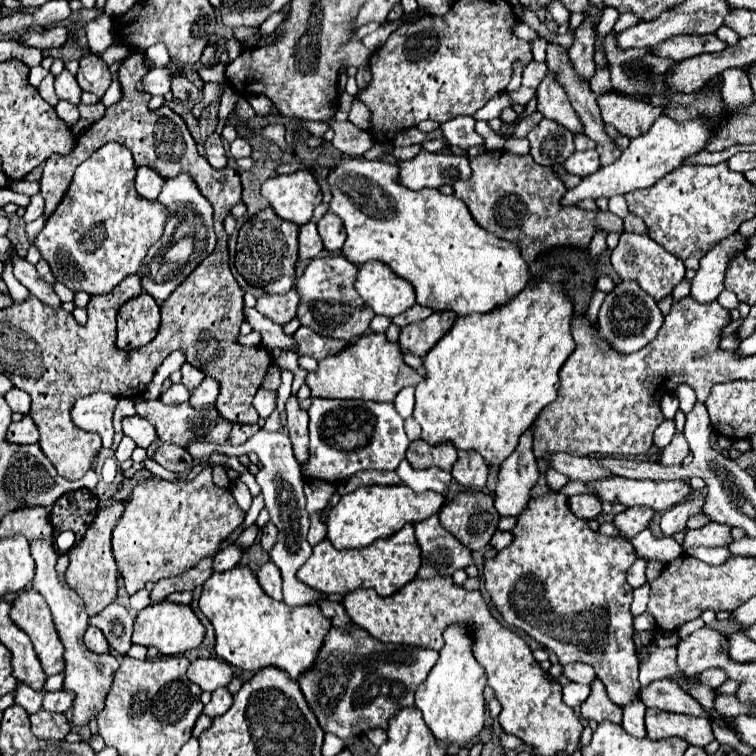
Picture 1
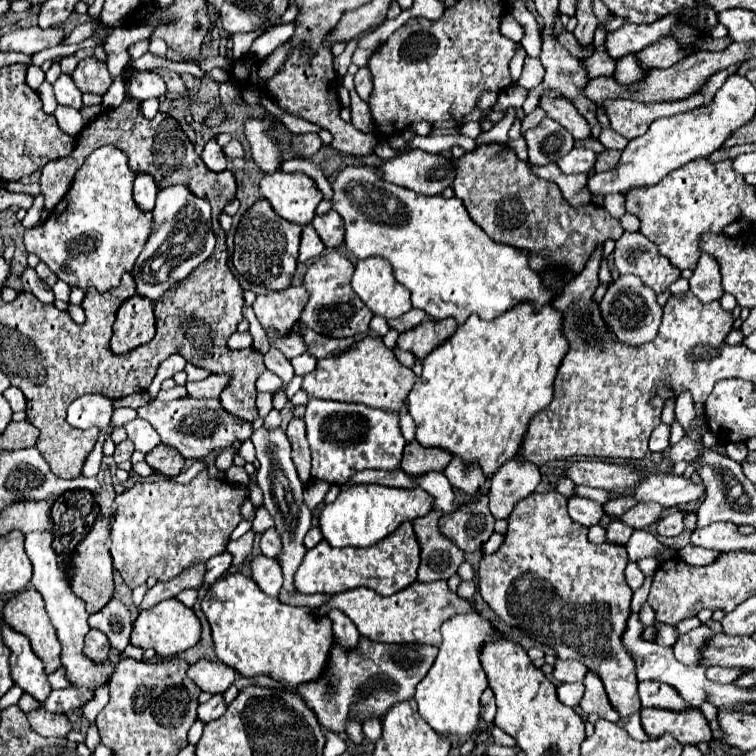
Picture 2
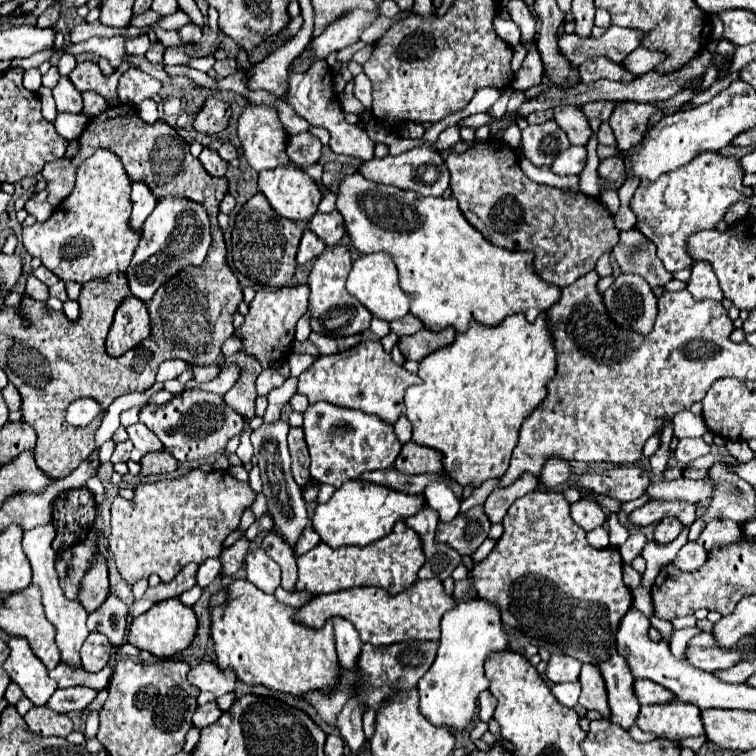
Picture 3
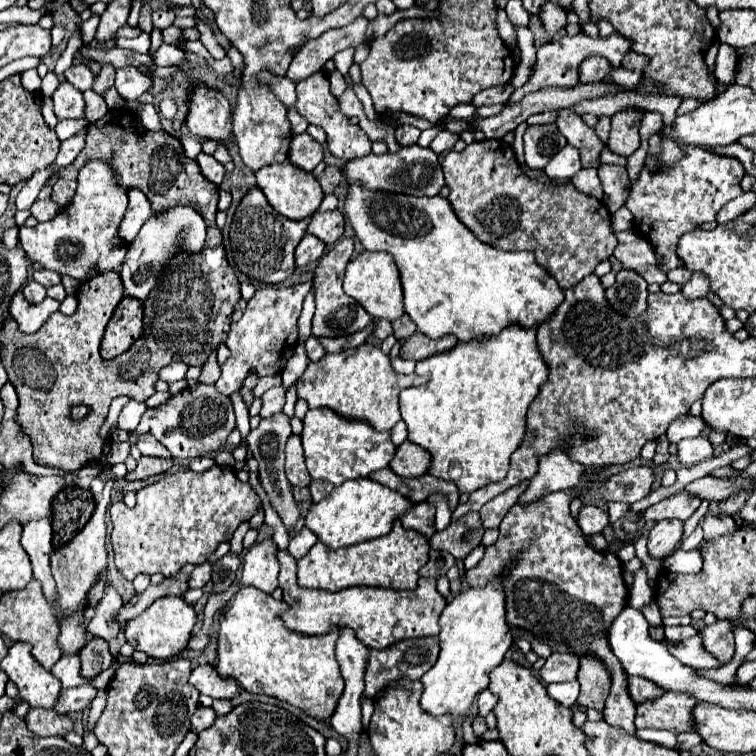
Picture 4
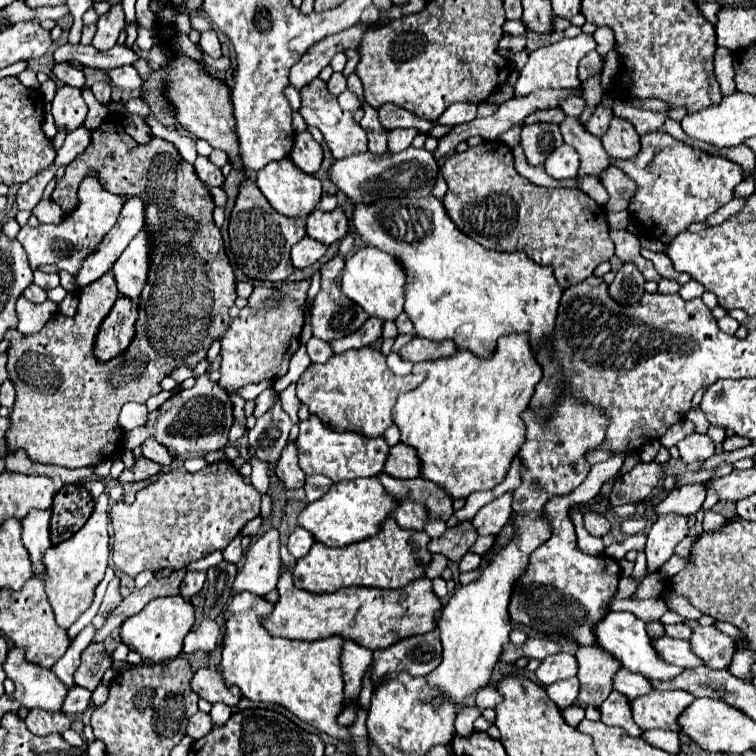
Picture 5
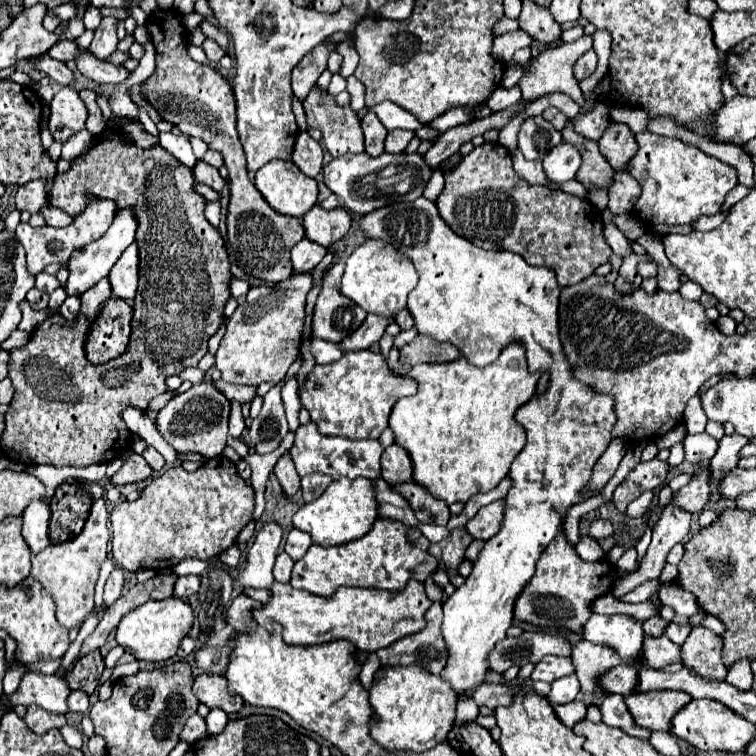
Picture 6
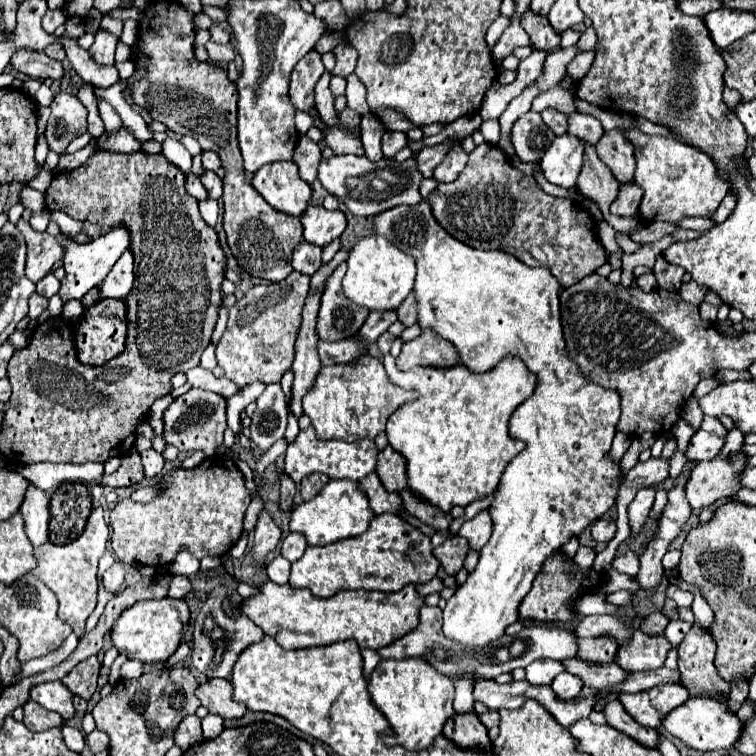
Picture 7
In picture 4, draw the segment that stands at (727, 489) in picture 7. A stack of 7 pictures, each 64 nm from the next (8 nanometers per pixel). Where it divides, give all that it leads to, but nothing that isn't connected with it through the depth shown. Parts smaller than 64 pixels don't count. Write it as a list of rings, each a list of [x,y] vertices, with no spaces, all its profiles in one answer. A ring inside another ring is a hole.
[[[680,492],[680,494],[674,494],[666,500],[658,502],[658,504],[652,504],[644,512],[640,512],[638,518],[644,522],[658,522],[664,518],[678,518],[678,520],[686,522],[696,512],[700,502],[702,502],[700,498],[692,498],[684,492]]]

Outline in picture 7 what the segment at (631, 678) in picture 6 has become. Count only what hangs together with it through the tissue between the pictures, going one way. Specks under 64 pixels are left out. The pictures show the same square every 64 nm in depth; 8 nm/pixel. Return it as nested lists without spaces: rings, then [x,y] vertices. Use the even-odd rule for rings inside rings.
[[[564,660],[564,666],[568,672],[580,676],[586,686],[594,690],[608,690],[618,684],[622,684],[628,678],[628,672],[620,668],[618,664],[586,664],[584,660]]]

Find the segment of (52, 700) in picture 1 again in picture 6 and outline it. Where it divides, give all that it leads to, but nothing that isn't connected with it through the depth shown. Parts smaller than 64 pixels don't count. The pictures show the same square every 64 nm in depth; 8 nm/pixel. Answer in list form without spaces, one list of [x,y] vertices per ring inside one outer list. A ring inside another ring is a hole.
[[[72,690],[68,696],[68,708],[70,712],[86,712],[88,710],[88,694],[80,690]]]

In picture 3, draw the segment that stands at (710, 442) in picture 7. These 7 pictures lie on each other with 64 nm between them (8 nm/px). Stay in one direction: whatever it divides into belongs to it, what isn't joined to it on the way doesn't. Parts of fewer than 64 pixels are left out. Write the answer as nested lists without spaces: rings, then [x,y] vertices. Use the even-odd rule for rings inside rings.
[[[682,438],[678,448],[674,450],[674,456],[680,464],[688,464],[692,460],[696,460],[698,456],[704,456],[710,452],[710,446],[702,440],[702,438]]]

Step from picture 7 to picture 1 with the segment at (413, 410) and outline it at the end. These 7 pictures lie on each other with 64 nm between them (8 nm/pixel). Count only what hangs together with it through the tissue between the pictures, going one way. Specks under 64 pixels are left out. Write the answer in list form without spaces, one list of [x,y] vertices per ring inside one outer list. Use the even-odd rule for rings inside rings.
[[[556,266],[556,268],[546,268],[542,272],[542,276],[534,276],[526,288],[510,298],[506,304],[494,308],[488,314],[468,314],[468,316],[458,316],[454,326],[450,328],[450,332],[446,332],[446,336],[440,338],[440,342],[424,356],[424,366],[426,366],[426,378],[416,386],[416,408],[414,408],[414,418],[416,422],[422,426],[422,440],[426,440],[428,444],[438,444],[438,442],[454,442],[458,450],[478,450],[486,464],[502,464],[518,446],[518,438],[520,434],[530,428],[530,424],[534,424],[536,416],[542,412],[542,408],[546,408],[552,400],[556,400],[558,396],[558,370],[562,368],[562,364],[568,360],[568,356],[576,350],[576,342],[572,340],[572,332],[570,332],[570,324],[572,324],[572,314],[574,314],[574,300],[568,296],[566,292],[566,282],[568,278],[574,274],[574,270],[570,266]]]

